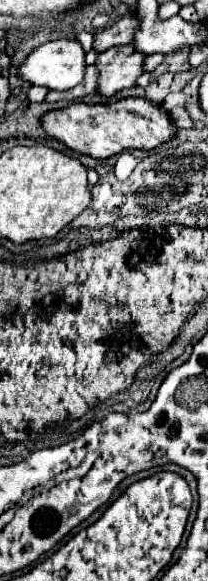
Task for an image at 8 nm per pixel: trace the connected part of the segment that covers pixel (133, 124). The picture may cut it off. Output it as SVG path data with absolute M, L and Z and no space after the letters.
M122 98L96 106L84 102L70 104L68 108L46 112L46 116L42 116L42 128L50 138L66 144L70 150L92 158L110 158L130 148L152 150L168 142L176 132L166 110L144 98Z

